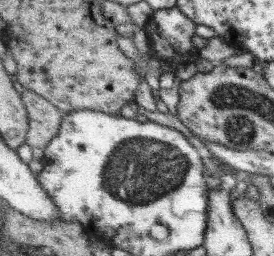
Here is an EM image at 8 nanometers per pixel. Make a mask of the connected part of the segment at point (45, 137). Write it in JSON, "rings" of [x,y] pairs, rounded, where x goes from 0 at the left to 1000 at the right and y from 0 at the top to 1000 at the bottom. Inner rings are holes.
{"rings":[[[95,348],[80,371],[106,438],[99,555],[120,574],[164,586],[204,523],[219,516],[237,441],[117,352]]]}

